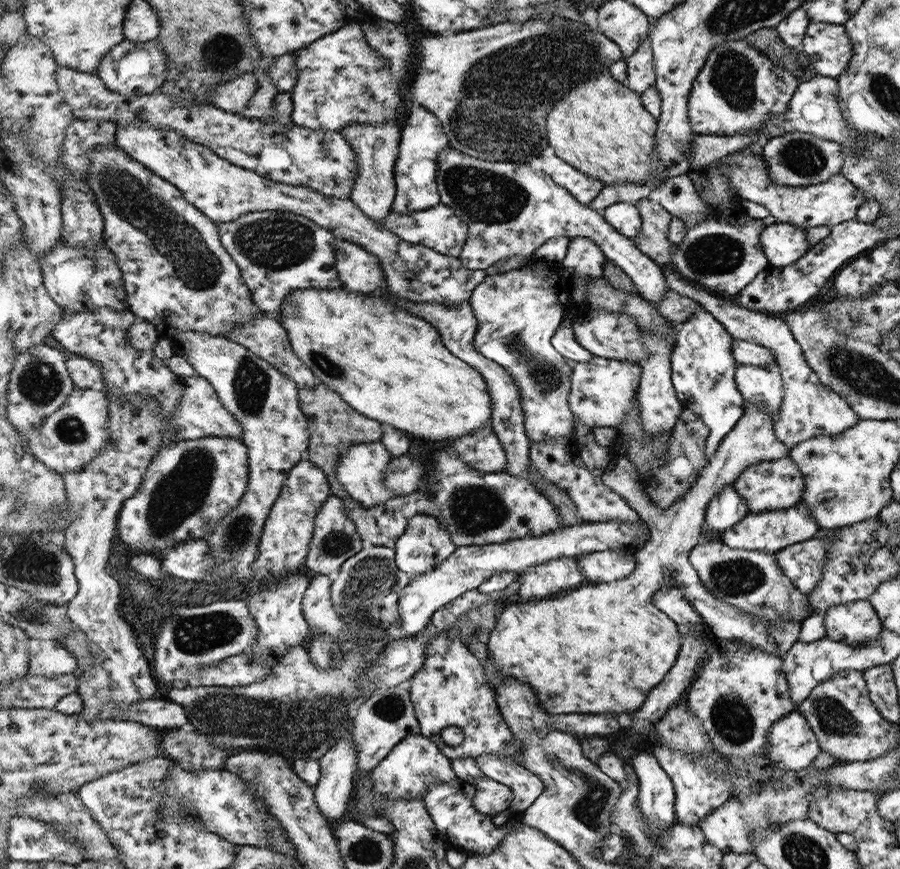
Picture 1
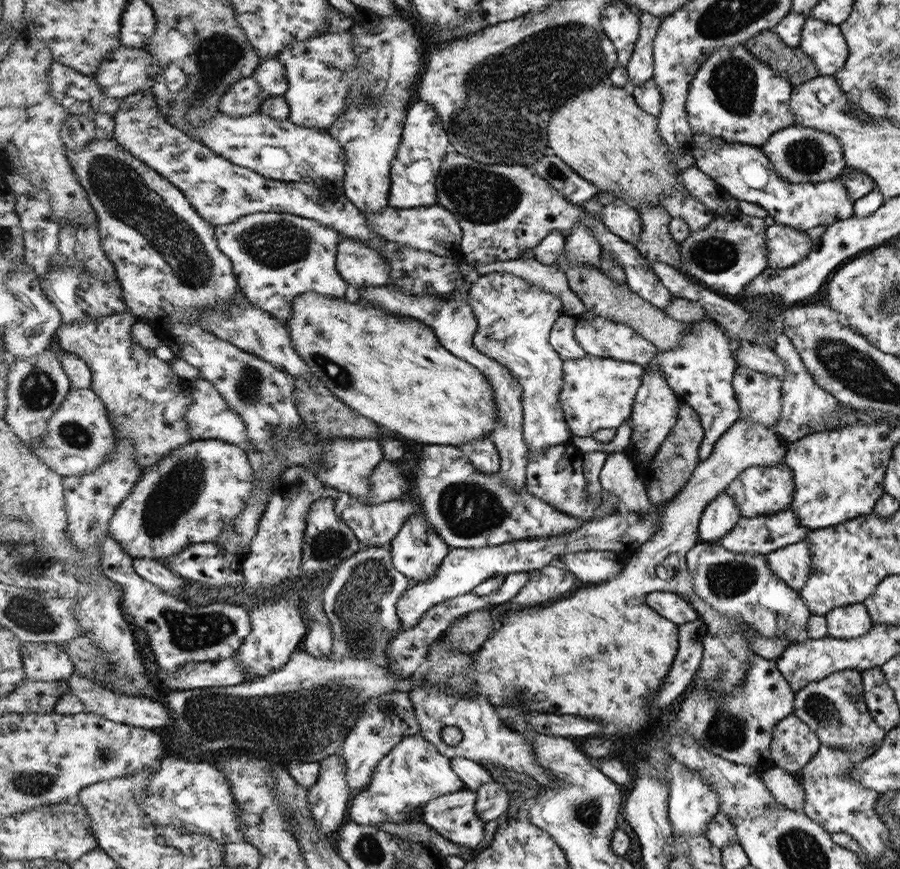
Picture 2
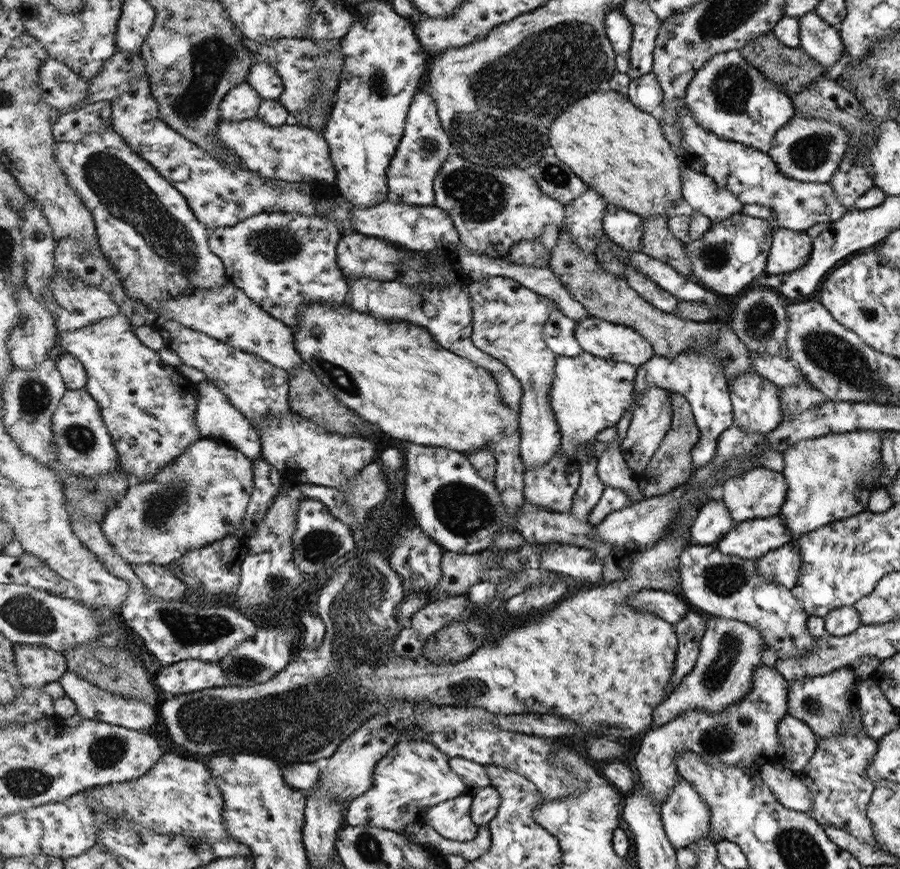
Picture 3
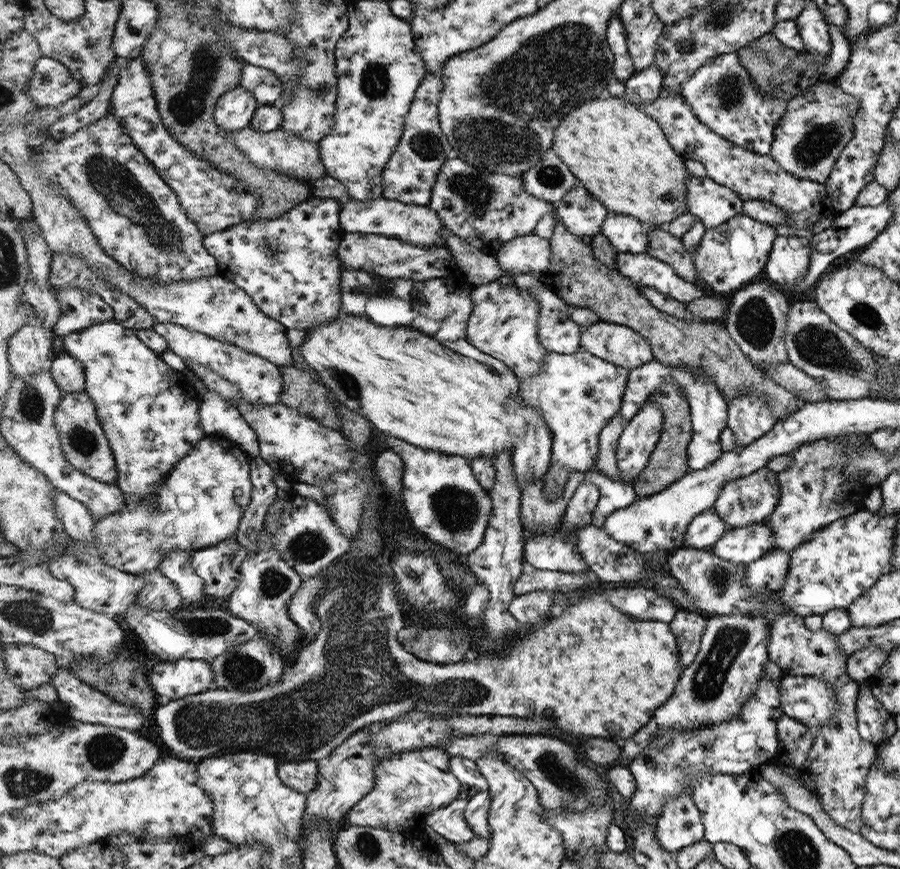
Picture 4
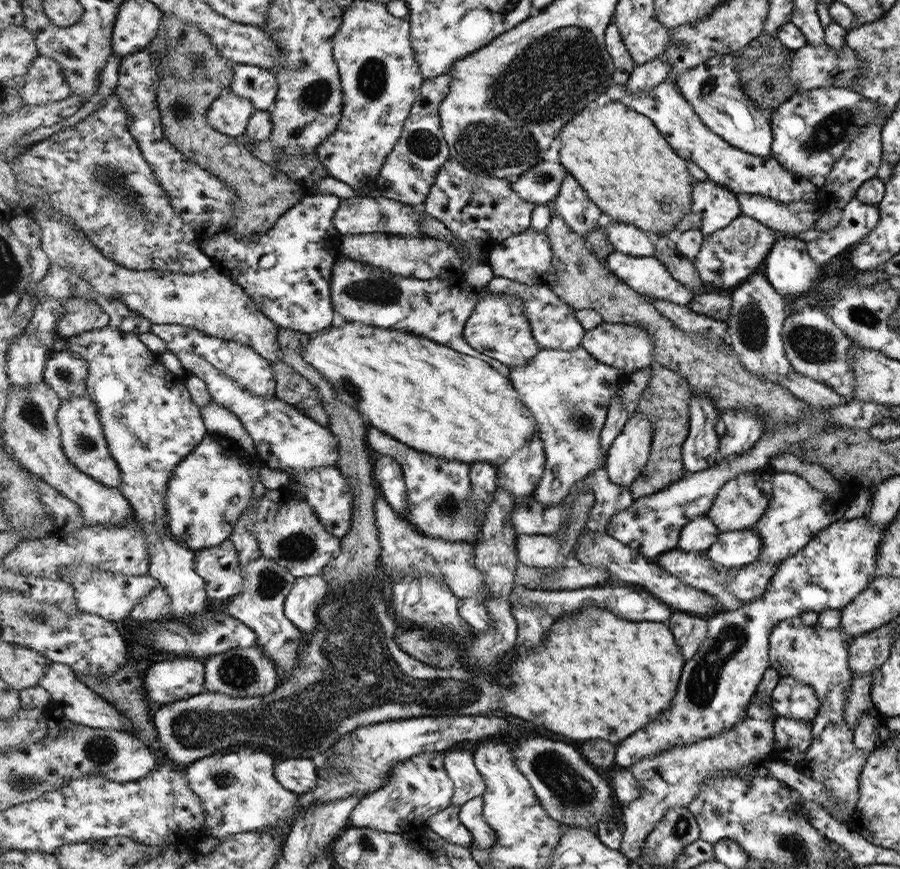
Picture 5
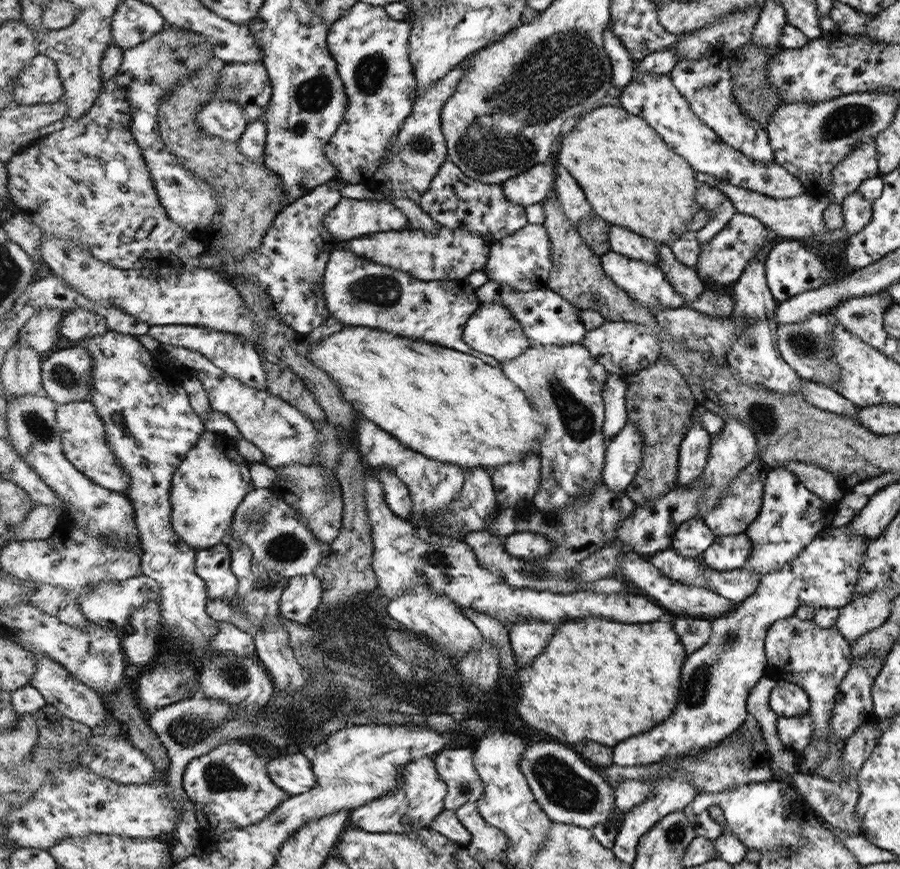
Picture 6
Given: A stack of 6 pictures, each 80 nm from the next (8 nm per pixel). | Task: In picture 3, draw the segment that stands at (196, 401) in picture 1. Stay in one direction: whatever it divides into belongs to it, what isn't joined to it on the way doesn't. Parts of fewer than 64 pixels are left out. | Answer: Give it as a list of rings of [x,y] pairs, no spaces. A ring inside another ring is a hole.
[[[202,381],[198,385],[201,402],[198,405],[197,419],[202,431],[202,439],[215,438],[219,441],[230,442],[250,459],[262,458],[259,433],[251,422],[235,406],[232,406],[217,385],[210,384],[208,381]]]

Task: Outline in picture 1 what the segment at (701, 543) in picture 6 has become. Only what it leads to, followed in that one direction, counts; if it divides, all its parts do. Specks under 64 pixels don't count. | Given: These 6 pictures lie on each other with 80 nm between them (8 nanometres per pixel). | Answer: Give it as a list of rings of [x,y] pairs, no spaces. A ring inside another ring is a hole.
[[[728,484],[709,502],[704,533],[709,535],[713,532],[719,538],[726,529],[734,528],[748,514],[748,503],[733,484]]]

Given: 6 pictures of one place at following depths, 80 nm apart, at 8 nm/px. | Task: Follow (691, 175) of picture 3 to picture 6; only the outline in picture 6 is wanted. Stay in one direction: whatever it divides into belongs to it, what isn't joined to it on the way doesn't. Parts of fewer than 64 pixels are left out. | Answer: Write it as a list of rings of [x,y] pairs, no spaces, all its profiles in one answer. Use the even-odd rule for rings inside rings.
[[[702,183],[702,188],[699,188],[697,202],[704,210],[715,214],[715,217],[695,234],[699,245],[702,247],[723,229],[723,226],[737,210],[719,188],[707,183]]]

